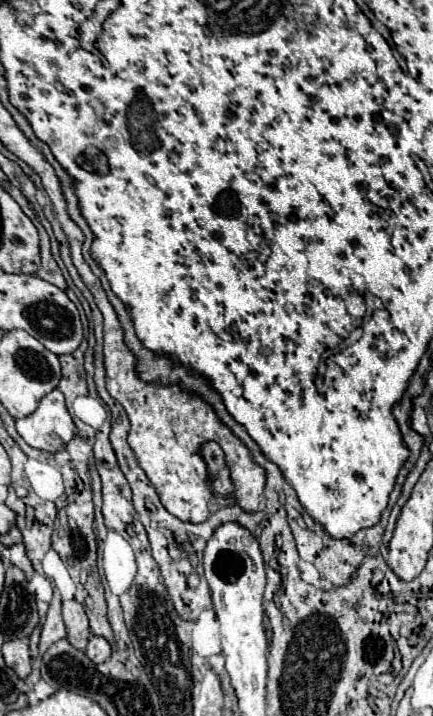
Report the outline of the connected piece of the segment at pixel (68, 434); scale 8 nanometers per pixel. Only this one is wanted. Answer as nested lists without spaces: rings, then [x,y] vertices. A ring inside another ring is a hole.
[[[53,389],[45,395],[31,415],[17,419],[17,431],[35,449],[49,453],[65,449],[75,433],[75,425],[67,413],[63,393]]]

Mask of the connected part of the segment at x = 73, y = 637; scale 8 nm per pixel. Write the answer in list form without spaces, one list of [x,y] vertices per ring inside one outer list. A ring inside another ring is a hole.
[[[63,601],[63,621],[67,627],[67,641],[75,649],[85,651],[91,631],[89,631],[89,621],[85,617],[83,605],[77,601]]]

